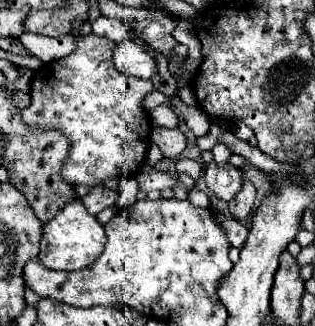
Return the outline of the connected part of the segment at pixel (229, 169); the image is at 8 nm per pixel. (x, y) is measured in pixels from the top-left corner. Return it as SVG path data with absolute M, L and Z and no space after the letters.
M212 161L206 165L204 181L206 181L206 187L210 193L214 193L222 201L230 201L242 189L244 173L240 169L236 169L234 165L216 165Z

